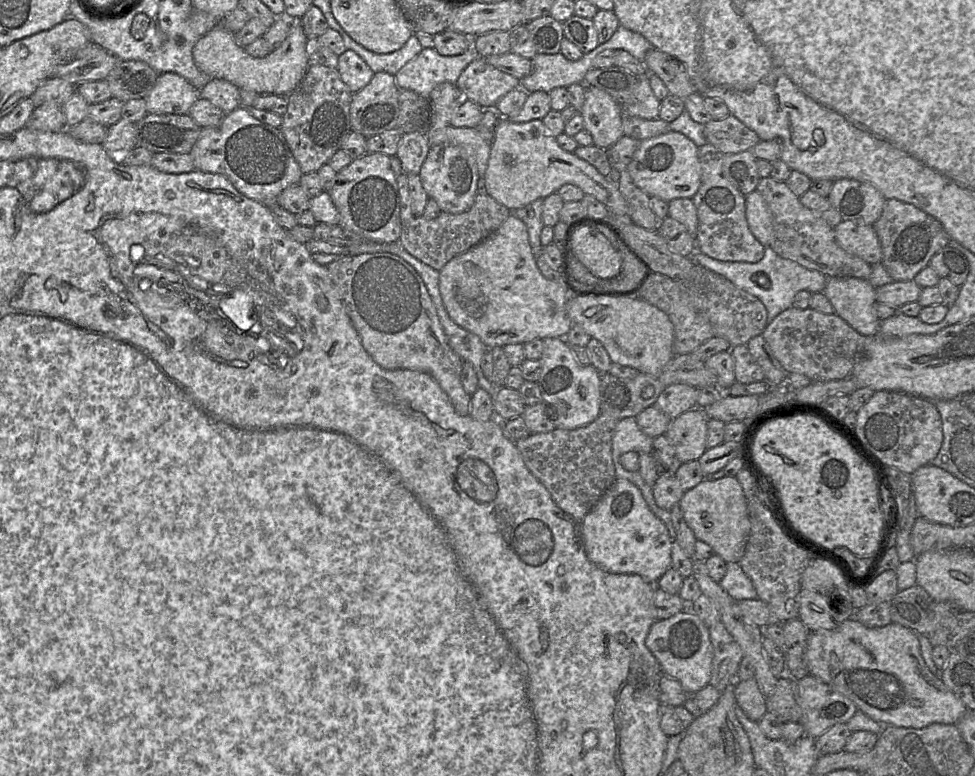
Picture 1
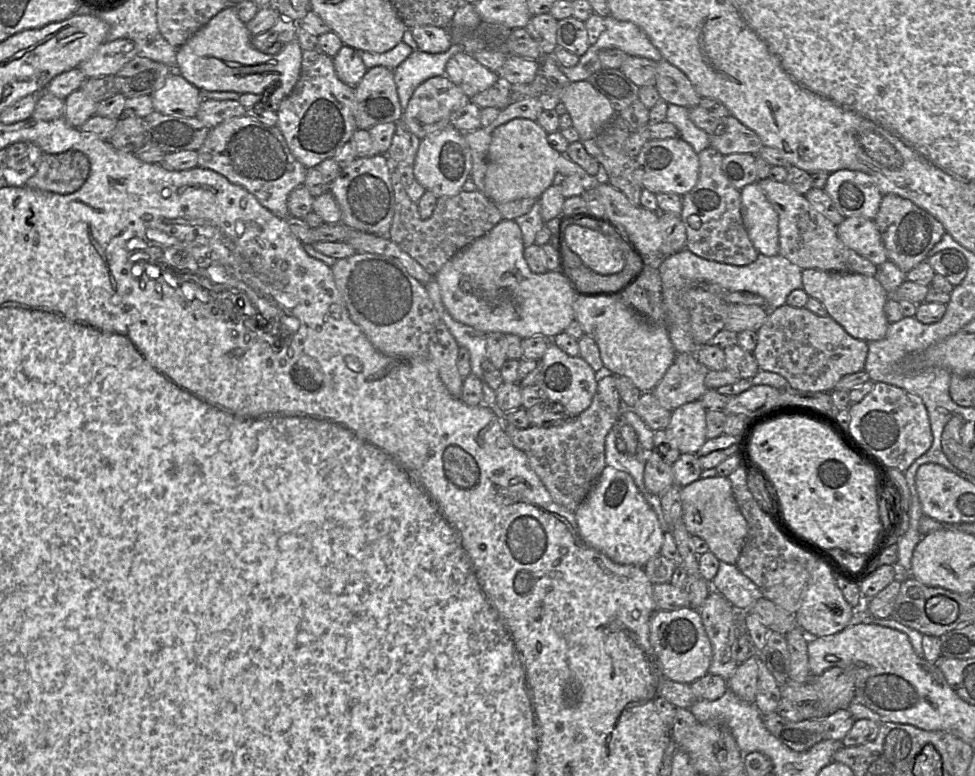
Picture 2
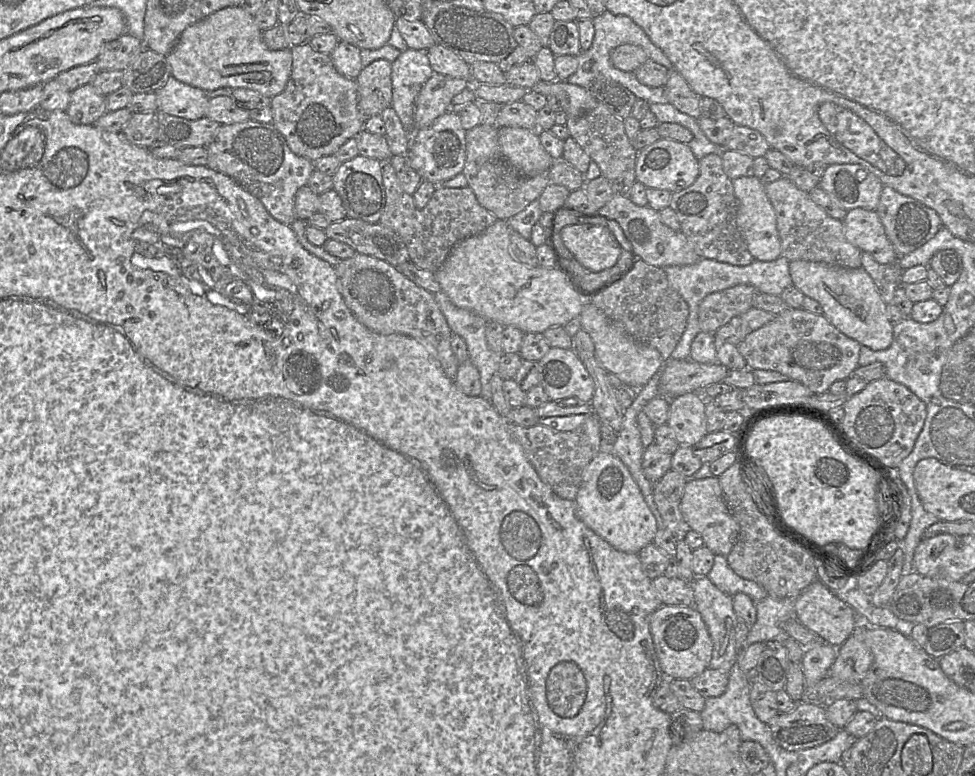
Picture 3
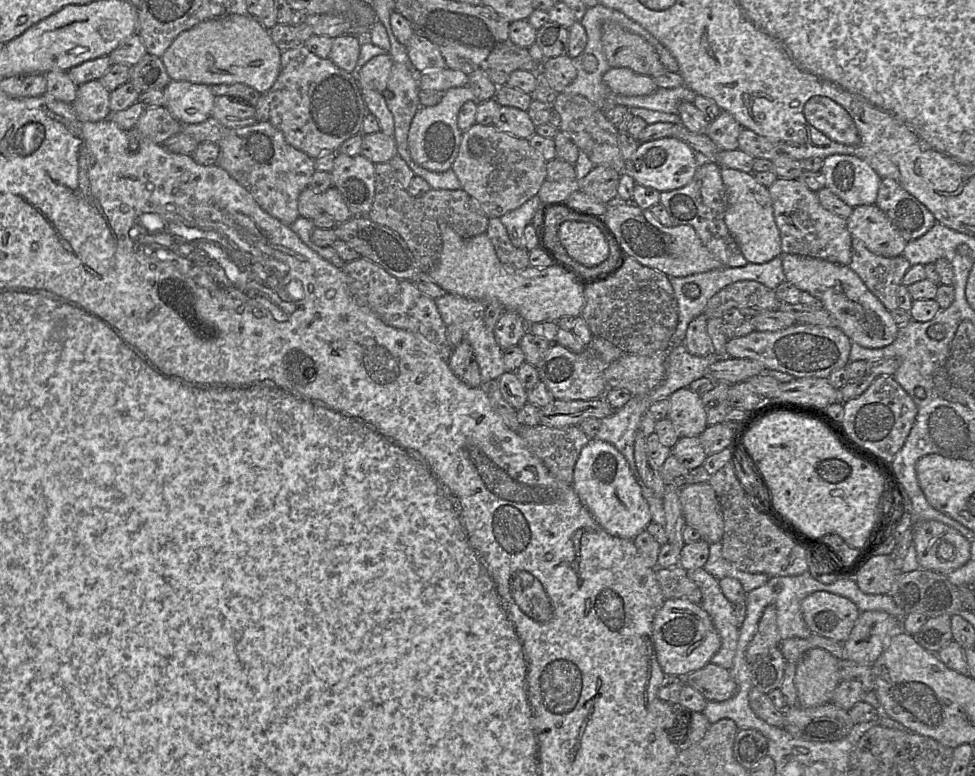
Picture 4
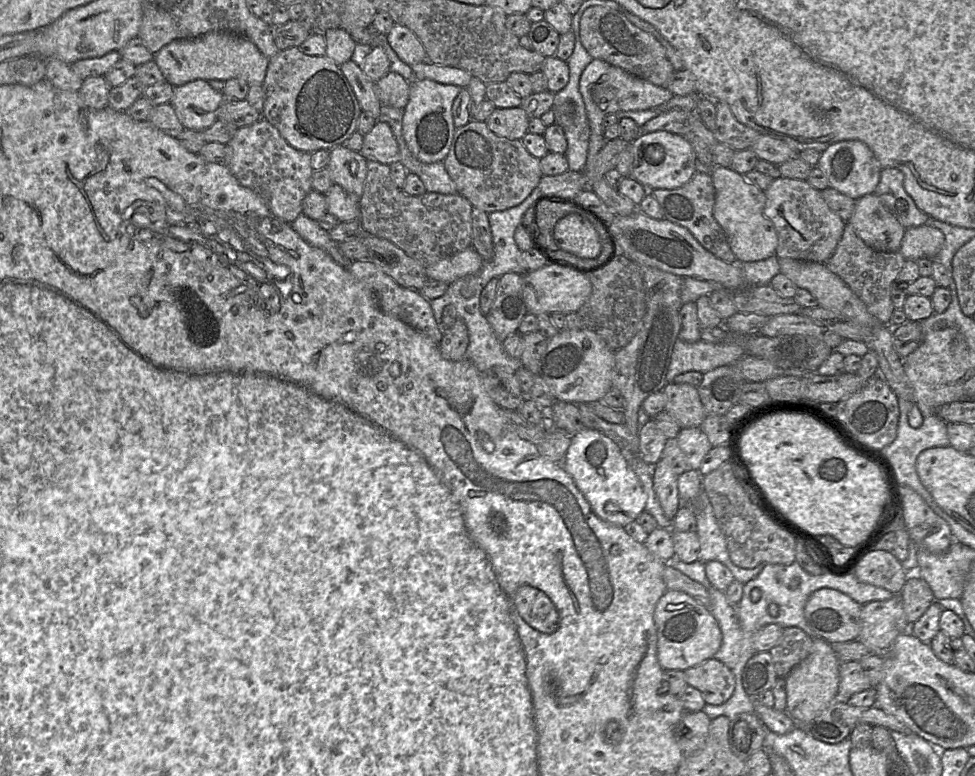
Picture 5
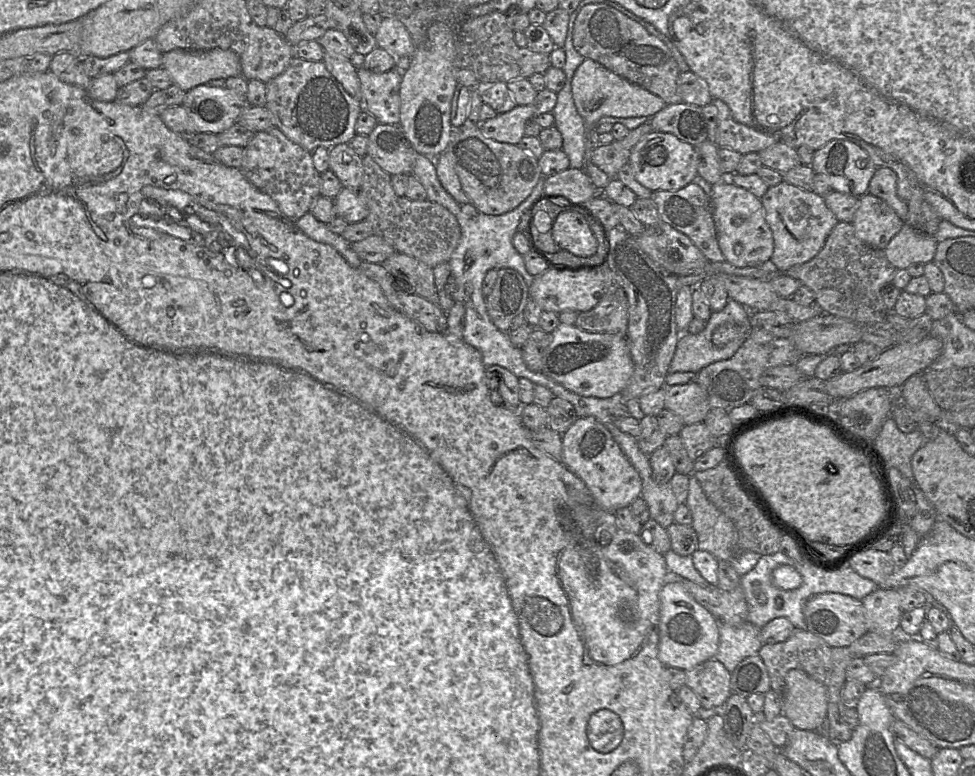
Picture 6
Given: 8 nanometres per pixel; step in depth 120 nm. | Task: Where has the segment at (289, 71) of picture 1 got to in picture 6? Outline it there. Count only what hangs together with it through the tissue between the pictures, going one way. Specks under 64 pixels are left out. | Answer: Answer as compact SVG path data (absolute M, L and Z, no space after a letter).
M220 48L174 49L162 55L162 67L170 74L172 83L185 92L210 80L241 75L239 56Z

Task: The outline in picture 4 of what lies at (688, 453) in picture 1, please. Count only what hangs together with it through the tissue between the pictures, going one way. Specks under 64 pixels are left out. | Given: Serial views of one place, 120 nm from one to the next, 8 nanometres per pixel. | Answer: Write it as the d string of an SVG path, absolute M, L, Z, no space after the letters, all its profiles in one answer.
M680 388L668 400L667 418L674 425L679 437L699 437L708 426L701 396L688 388Z

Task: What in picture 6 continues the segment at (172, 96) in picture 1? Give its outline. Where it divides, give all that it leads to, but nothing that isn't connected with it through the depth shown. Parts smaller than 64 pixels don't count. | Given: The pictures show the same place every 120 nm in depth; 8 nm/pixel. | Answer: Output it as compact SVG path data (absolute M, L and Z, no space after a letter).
M202 84L186 92L182 105L197 132L218 135L237 122L248 103L245 95L226 87Z

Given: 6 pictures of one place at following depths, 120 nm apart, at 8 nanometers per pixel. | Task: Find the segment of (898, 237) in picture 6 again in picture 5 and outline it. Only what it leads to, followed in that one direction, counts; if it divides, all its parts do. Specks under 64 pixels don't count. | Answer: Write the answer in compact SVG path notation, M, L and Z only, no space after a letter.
M930 224L905 230L899 252L906 260L933 259L944 245L944 234Z

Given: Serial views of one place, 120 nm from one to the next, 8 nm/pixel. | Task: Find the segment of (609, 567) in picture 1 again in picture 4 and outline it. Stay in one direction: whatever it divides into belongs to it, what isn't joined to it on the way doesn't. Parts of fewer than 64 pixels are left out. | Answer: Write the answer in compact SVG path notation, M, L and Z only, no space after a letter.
M593 438L582 448L572 486L594 519L611 535L633 540L652 521L649 505L626 459L608 442Z

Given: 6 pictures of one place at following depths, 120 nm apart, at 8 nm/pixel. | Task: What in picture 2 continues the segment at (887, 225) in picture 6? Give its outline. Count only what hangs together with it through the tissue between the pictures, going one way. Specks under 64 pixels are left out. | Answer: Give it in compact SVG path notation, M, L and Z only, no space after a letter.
M849 217L838 225L838 237L849 249L876 266L888 260L881 233L875 223L863 217Z

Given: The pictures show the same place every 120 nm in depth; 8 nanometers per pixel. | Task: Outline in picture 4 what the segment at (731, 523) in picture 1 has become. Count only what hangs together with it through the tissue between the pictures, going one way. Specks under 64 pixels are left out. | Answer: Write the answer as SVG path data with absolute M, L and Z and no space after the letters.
M709 482L686 484L679 489L679 500L686 524L697 529L709 544L722 542L723 515Z

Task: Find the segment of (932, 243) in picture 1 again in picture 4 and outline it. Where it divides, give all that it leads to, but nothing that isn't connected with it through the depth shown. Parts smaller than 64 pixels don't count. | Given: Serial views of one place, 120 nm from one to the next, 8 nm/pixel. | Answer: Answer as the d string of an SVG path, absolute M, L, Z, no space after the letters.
M892 178L881 179L875 204L887 215L906 242L921 237L936 223L934 215Z

